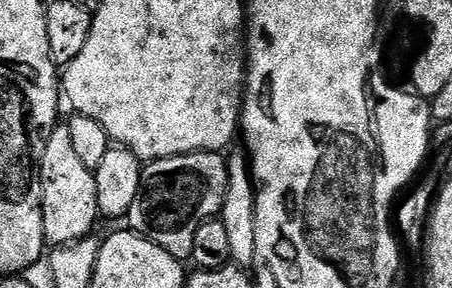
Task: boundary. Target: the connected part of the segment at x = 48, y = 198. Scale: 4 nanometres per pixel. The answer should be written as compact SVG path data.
M66 123L56 125L47 141L43 158L39 161L39 178L46 244L51 247L72 245L74 241L92 236L95 231L95 221L100 220L97 207L97 183L92 169L81 163Z

